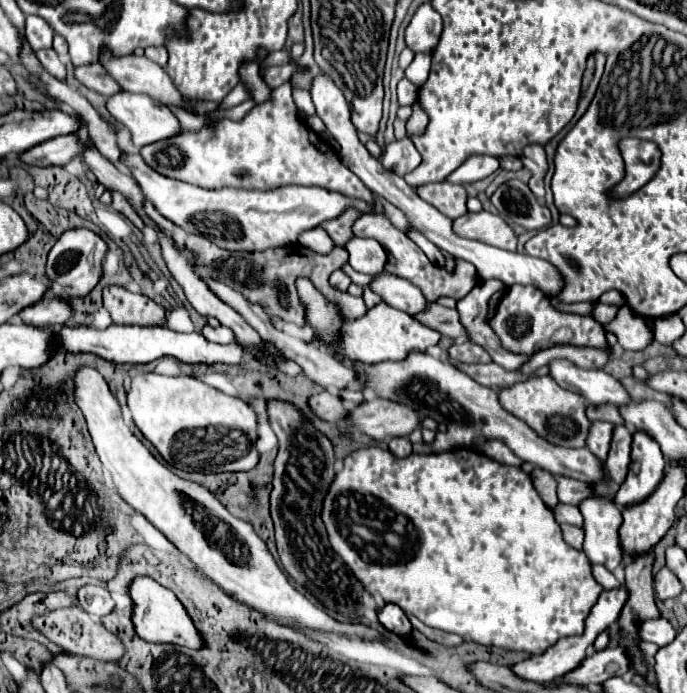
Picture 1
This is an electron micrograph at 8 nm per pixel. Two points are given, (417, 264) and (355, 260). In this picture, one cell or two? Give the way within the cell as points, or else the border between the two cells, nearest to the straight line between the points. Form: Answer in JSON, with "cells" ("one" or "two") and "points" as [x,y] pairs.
{"cells":"two","points":[[354,237],[364,239],[375,239],[377,242],[381,243],[381,246],[383,246],[383,248],[388,252],[388,262],[384,269],[385,272]]}

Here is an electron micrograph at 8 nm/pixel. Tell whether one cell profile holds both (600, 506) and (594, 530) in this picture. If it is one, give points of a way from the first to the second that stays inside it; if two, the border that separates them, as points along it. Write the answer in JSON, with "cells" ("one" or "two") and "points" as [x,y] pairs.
{"cells":"one","points":[[590,527]]}

